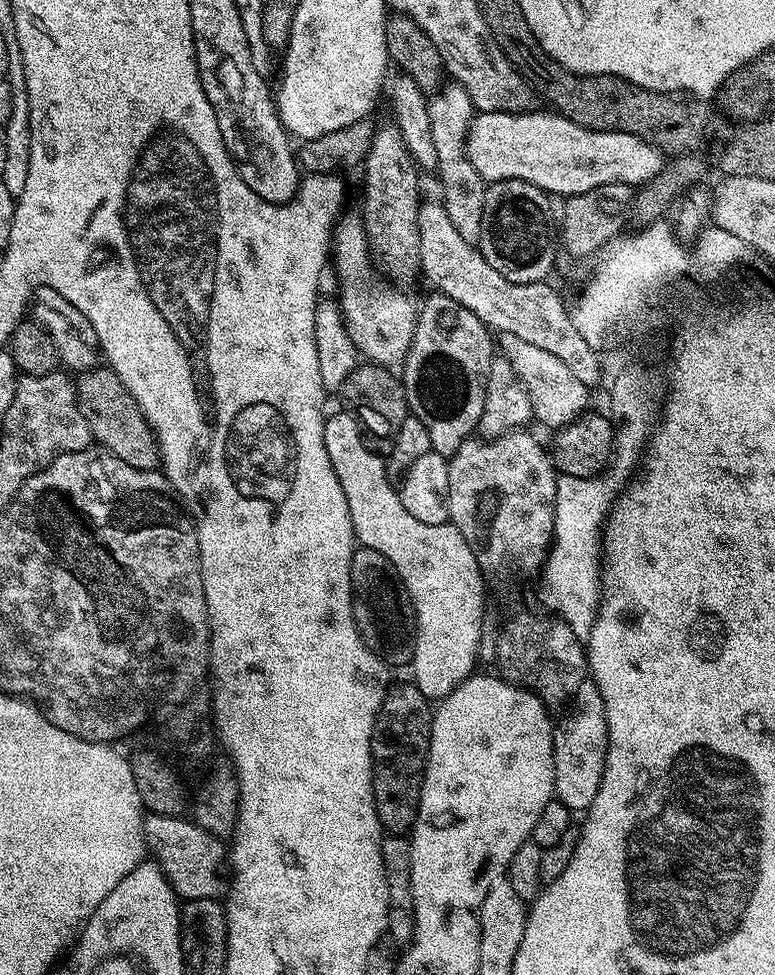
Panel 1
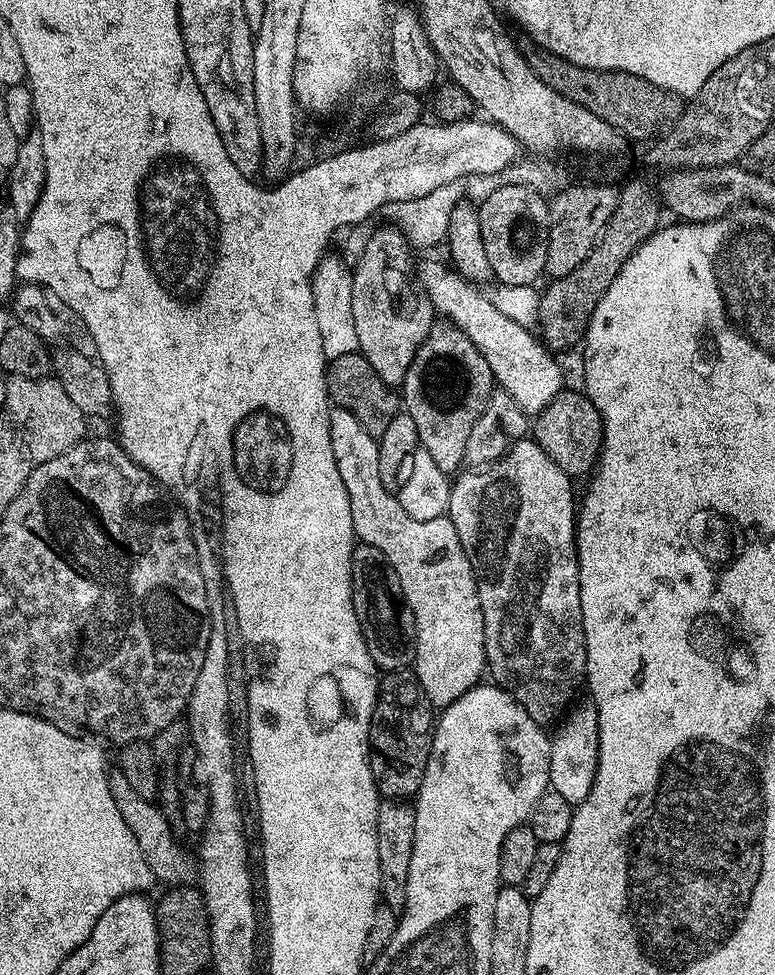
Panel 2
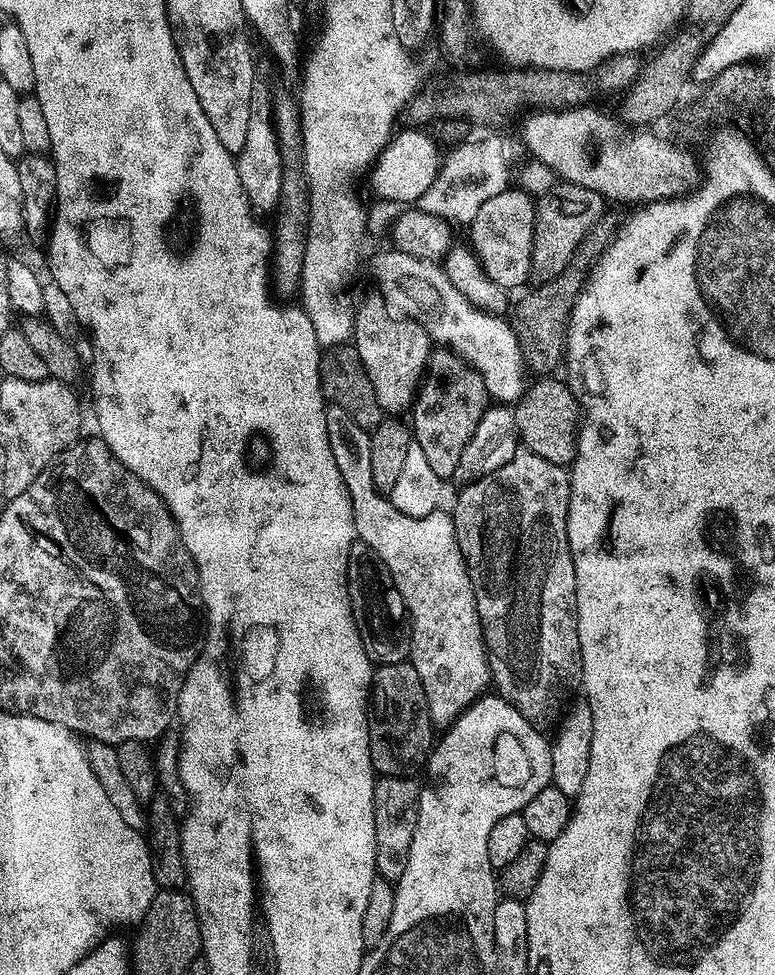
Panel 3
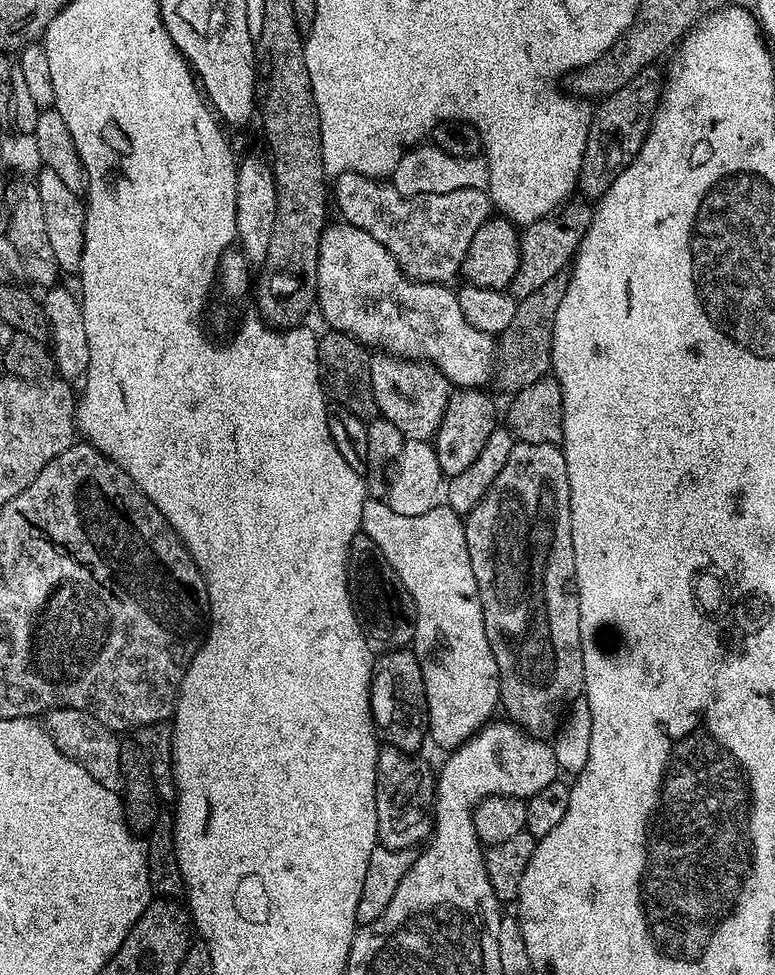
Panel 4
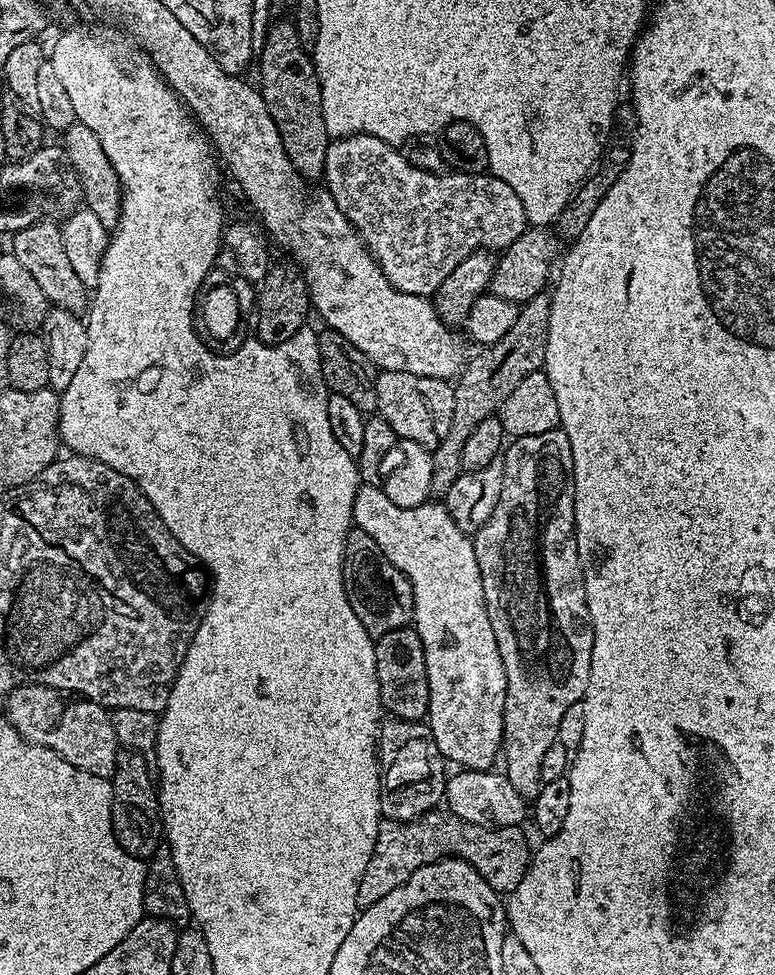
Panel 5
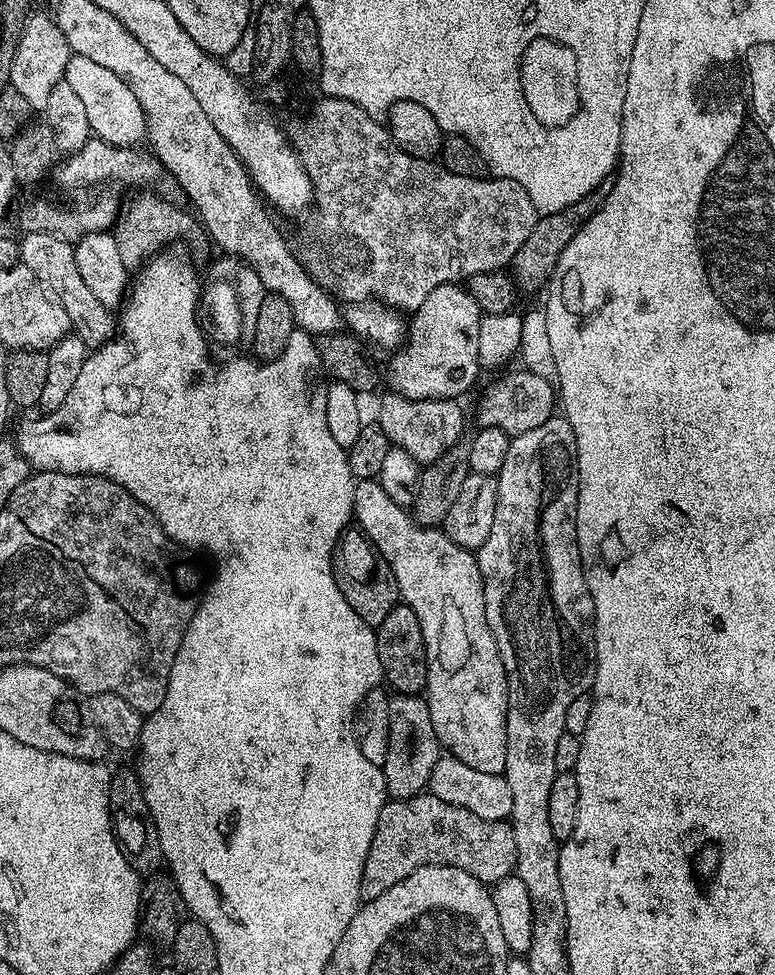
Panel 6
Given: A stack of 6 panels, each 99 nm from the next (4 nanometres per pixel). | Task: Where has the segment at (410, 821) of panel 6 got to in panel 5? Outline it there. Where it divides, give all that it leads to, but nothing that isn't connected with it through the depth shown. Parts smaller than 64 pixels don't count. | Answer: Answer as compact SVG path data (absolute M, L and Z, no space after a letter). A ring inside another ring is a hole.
M447 810L427 812L425 816L419 816L417 820L410 820L406 824L384 820L370 854L370 862L366 862L366 874L362 874L362 882L358 886L357 909L374 906L378 898L386 898L390 890L402 886L402 882L406 882L410 874L414 874L414 870L418 870L423 864L433 864L435 860L445 858L465 860L495 892L511 894L518 882L522 882L530 863L530 848L528 852L524 830L520 826L474 826L474 822L466 822Z

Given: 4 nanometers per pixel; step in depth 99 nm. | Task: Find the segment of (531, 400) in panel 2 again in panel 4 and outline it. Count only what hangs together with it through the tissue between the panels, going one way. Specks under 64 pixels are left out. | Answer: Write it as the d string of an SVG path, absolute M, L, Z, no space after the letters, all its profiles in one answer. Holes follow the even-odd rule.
M347 222L329 223L324 231L320 234L320 249L318 250L318 282L316 283L316 304L318 312L324 315L324 320L328 323L329 329L345 332L347 336L353 336L355 340L367 346L372 350L379 350L381 353L390 356L402 356L405 360L426 360L432 364L438 371L447 378L449 385L456 388L478 388L483 389L484 383L491 381L494 376L494 365L496 363L496 340L488 336L482 330L478 330L475 326L470 326L470 322L466 322L466 317L462 315L462 306L458 306L458 298L453 289L448 289L444 284L424 284L421 280L410 280L404 275L404 272L398 266L398 262L394 262L394 258L390 254L390 250L386 250L386 246L382 246L382 242L378 242L378 238L374 238L366 230L354 227L353 224Z

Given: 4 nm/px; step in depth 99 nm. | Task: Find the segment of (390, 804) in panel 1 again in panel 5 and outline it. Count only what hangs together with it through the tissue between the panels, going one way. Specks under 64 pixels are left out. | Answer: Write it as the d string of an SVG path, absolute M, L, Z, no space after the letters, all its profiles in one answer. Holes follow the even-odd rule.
M409 626L390 630L390 634L382 634L375 641L376 673L380 683L380 702L383 711L397 720L423 721L430 706L430 682L426 678L426 654L422 650L422 638L416 633L415 627Z

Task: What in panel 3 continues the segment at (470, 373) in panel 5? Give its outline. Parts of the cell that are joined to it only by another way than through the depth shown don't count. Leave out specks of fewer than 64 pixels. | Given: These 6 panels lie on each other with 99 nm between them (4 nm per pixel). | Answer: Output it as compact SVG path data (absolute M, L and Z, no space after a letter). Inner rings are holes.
M611 214L605 215L593 226L578 242L578 250L574 250L574 258L566 262L562 274L558 278L550 278L550 282L542 282L529 287L520 301L515 301L510 312L510 323L514 334L520 343L520 353L523 356L525 369L533 372L533 377L548 378L553 375L556 367L561 367L566 356L566 337L568 334L568 319L572 317L572 307L575 306L581 290L584 288L584 281L588 279L593 264L600 259L600 256L608 248L608 242L618 230L618 220Z

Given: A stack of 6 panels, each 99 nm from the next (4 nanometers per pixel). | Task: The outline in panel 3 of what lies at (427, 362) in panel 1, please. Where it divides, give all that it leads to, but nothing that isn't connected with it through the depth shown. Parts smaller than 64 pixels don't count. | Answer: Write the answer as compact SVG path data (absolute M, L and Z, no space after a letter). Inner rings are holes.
M450 350L433 351L428 357L427 369L429 372L411 413L410 427L414 442L422 446L434 474L438 474L441 482L448 482L452 480L454 470L458 470L462 450L466 450L470 438L474 438L474 430L478 430L482 414L490 407L490 397L482 374L475 372Z

